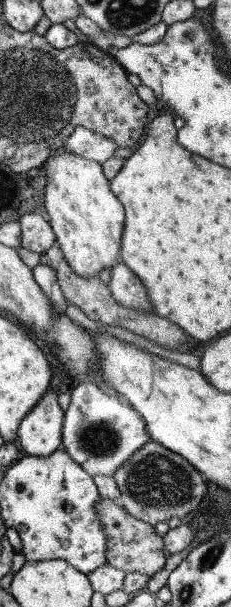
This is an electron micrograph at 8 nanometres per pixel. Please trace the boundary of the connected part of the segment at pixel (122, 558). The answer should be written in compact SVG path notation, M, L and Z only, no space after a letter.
M99 498L95 505L95 513L97 513L101 529L105 531L105 537L107 537L104 551L107 564L124 571L125 574L136 571L149 578L163 567L166 558L163 555L162 538L155 533L153 526L139 519L131 519L123 507L109 499Z

